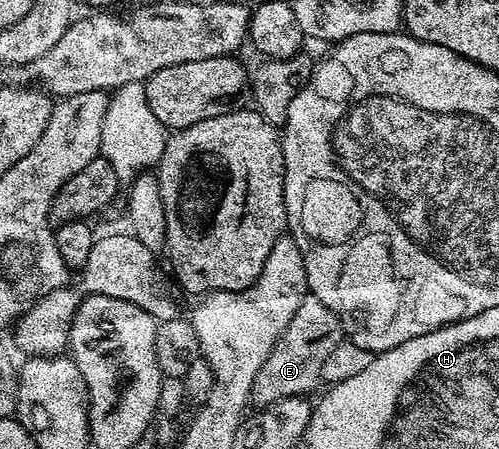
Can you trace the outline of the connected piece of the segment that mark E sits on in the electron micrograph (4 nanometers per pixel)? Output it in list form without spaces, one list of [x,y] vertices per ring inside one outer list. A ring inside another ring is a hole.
[[[306,295],[304,302],[295,310],[295,318],[287,322],[287,330],[275,342],[271,354],[267,354],[267,362],[259,366],[259,374],[255,374],[252,399],[258,405],[274,404],[283,398],[310,395],[316,384],[322,383],[323,364],[331,355],[331,350],[343,340],[343,329],[337,313],[333,312],[319,298]]]

